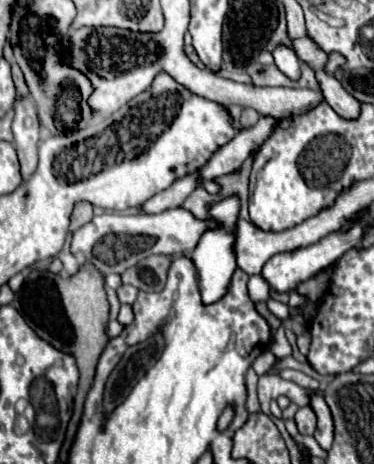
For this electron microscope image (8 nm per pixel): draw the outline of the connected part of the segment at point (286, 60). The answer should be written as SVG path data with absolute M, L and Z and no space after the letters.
M278 45L274 51L274 61L276 61L276 67L280 71L284 71L290 79L298 79L300 77L300 59L296 57L296 53L286 47L286 45Z

